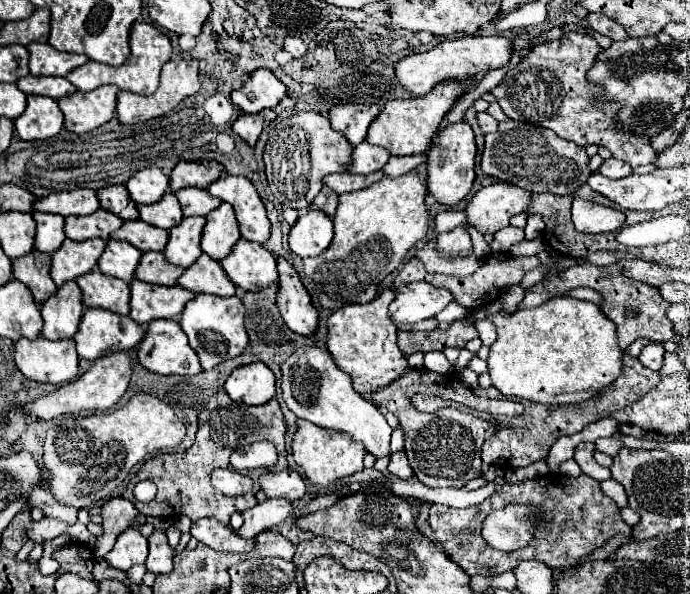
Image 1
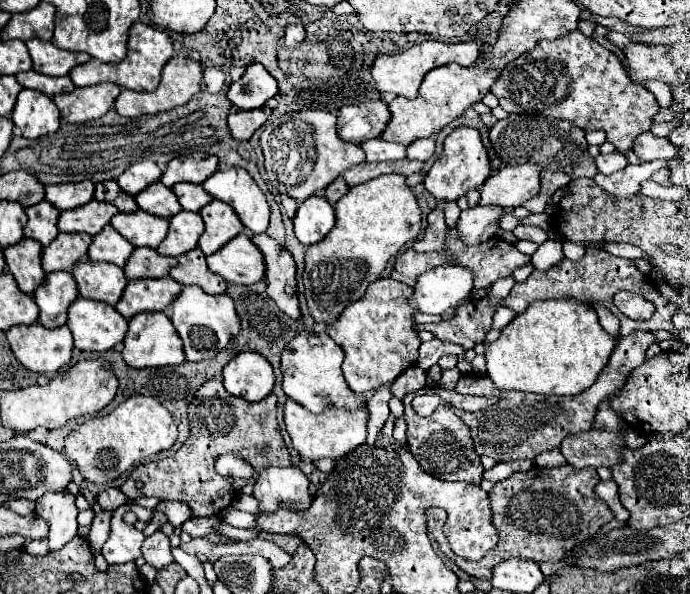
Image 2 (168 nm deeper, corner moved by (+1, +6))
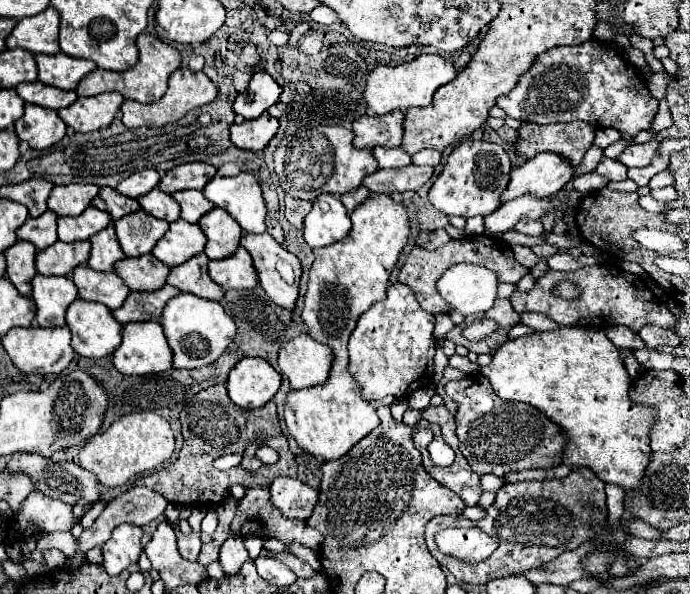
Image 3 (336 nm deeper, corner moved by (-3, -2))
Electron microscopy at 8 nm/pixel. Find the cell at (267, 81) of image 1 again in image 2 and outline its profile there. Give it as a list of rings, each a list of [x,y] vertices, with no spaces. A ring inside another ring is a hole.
[[[252,63],[246,73],[230,85],[228,89],[228,99],[238,107],[238,109],[254,109],[262,107],[270,97],[278,93],[278,81],[266,73],[266,69],[260,63]]]

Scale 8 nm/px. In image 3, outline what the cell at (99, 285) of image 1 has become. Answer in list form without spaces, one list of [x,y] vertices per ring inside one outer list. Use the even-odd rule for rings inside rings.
[[[88,265],[76,267],[72,281],[78,287],[80,299],[108,305],[108,309],[120,307],[130,293],[130,289],[124,285],[124,281],[120,281],[116,273],[100,273]]]

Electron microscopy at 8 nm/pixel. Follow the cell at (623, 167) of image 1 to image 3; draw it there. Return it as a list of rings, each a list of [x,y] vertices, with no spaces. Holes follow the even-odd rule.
[[[604,157],[604,159],[598,163],[598,167],[596,167],[596,173],[608,177],[610,181],[624,181],[624,179],[628,179],[628,177],[626,177],[626,171],[628,171],[626,165],[622,165],[622,163],[616,161],[616,159],[608,159],[608,157]]]

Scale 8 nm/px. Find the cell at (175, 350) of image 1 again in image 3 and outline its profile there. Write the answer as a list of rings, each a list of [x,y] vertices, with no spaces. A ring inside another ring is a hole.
[[[156,321],[126,323],[122,343],[112,353],[112,365],[122,375],[146,375],[170,369],[170,347]]]

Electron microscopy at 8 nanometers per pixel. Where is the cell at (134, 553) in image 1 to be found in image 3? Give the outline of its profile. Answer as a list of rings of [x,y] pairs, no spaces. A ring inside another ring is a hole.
[[[118,525],[112,531],[112,537],[102,545],[104,567],[110,575],[120,575],[128,565],[136,563],[142,553],[142,539],[144,531],[136,525]]]

